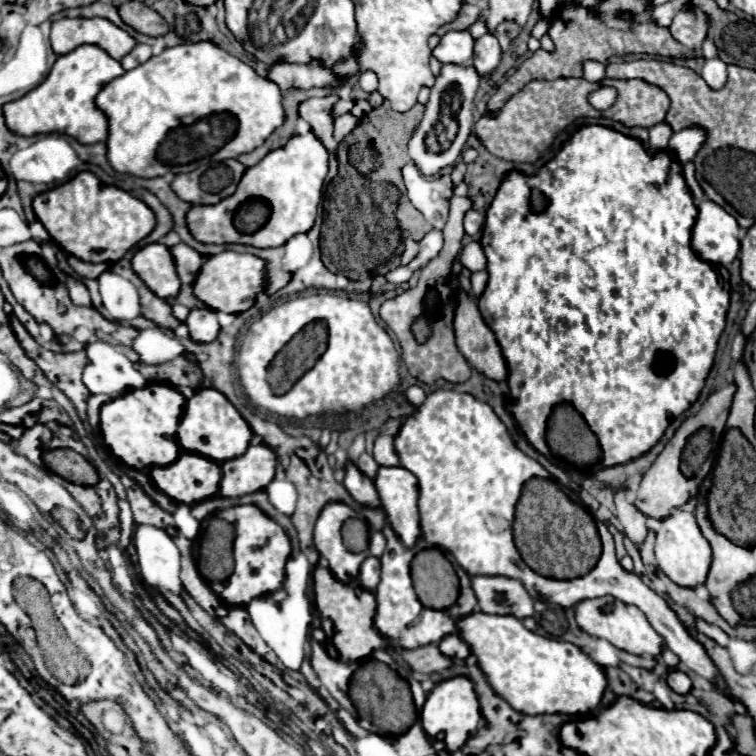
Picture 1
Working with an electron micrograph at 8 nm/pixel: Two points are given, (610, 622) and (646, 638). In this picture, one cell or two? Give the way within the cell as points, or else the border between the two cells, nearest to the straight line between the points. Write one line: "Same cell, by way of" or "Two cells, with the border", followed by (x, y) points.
Same cell, by way of (632, 628)

